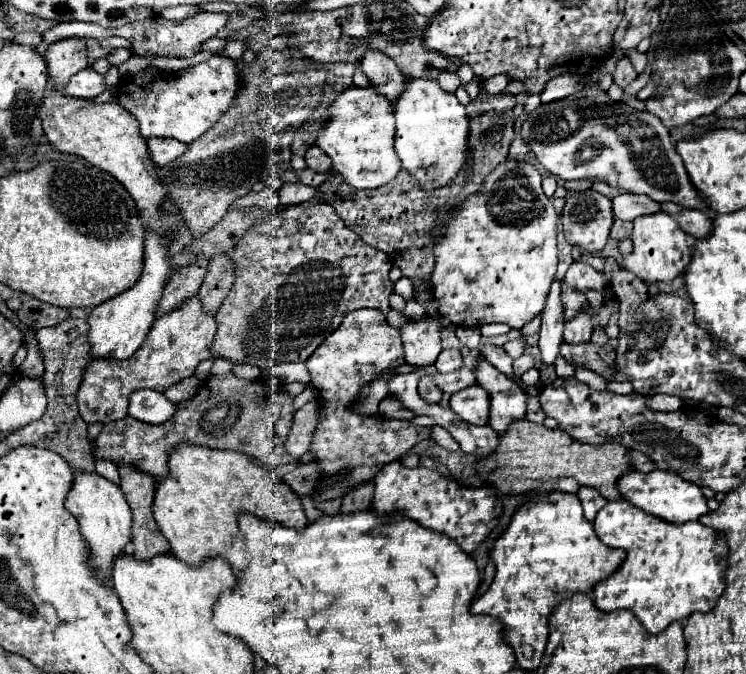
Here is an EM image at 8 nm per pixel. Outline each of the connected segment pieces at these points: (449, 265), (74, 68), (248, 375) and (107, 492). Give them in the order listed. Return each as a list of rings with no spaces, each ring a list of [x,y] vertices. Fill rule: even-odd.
[[[503,160],[501,164],[497,164],[493,168],[493,172],[487,174],[487,178],[481,184],[481,190],[477,194],[471,194],[463,200],[463,204],[451,208],[445,212],[445,218],[441,222],[435,224],[435,228],[431,230],[431,236],[435,238],[431,252],[435,256],[435,268],[431,272],[431,282],[433,282],[433,296],[439,304],[439,316],[445,322],[451,322],[455,326],[481,326],[481,324],[489,324],[489,322],[503,322],[511,328],[521,328],[525,322],[529,322],[533,316],[537,316],[543,310],[545,304],[545,296],[549,292],[551,280],[555,278],[555,268],[557,268],[557,212],[553,208],[553,202],[545,196],[543,188],[541,188],[541,172],[537,170],[535,162],[527,162],[527,160]]]
[[[65,38],[53,42],[45,52],[45,60],[49,66],[49,74],[55,80],[55,90],[63,90],[63,84],[73,74],[89,66],[87,46],[81,38]]]
[[[234,364],[232,371],[238,378],[247,380],[255,380],[261,376],[260,369],[249,364]]]
[[[77,470],[71,490],[65,498],[65,508],[77,518],[81,526],[83,540],[87,540],[87,546],[91,548],[91,564],[95,564],[101,576],[109,578],[113,558],[123,554],[131,542],[131,508],[125,502],[121,488],[97,472]]]

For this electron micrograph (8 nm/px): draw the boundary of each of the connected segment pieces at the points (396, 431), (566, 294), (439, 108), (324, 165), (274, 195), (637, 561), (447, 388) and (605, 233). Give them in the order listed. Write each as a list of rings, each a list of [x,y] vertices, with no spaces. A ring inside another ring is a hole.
[[[375,308],[347,312],[339,328],[305,360],[311,382],[321,392],[321,418],[311,444],[313,458],[321,464],[321,474],[333,476],[351,468],[363,468],[363,478],[343,478],[343,490],[323,490],[319,486],[319,490],[313,492],[315,500],[333,500],[335,496],[343,496],[355,484],[371,480],[383,464],[399,460],[409,448],[413,448],[413,444],[429,438],[429,428],[425,426],[411,426],[409,422],[385,420],[381,416],[361,416],[349,410],[363,384],[371,382],[381,370],[395,368],[403,362],[399,332],[385,320],[385,314]]]
[[[563,284],[563,308],[565,308],[565,320],[575,316],[581,308],[589,308],[589,302],[583,294],[579,294],[575,288]]]
[[[407,78],[403,92],[395,104],[395,152],[425,190],[433,190],[451,182],[465,166],[469,120],[465,106],[459,104],[455,94],[445,92],[437,80]]]
[[[315,144],[307,148],[305,162],[307,162],[307,168],[311,168],[313,172],[329,172],[331,166],[333,166],[331,158],[319,146],[315,146]]]
[[[265,186],[261,192],[249,192],[247,196],[239,198],[235,202],[235,206],[231,208],[239,208],[239,206],[259,206],[259,208],[277,208],[279,206],[279,192],[271,190],[269,186]]]
[[[613,500],[597,512],[593,522],[603,544],[625,550],[623,564],[605,580],[595,584],[593,602],[603,612],[631,610],[643,628],[659,634],[675,620],[691,612],[707,612],[723,594],[727,568],[727,540],[701,522],[667,524],[657,516],[645,514],[627,500]],[[725,544],[725,550],[721,548]]]
[[[459,368],[459,370],[449,372],[449,374],[435,374],[433,380],[443,392],[455,394],[455,392],[467,388],[467,386],[473,386],[475,384],[475,374],[469,368]]]
[[[593,188],[569,194],[563,208],[563,234],[569,244],[599,252],[609,238],[611,224],[611,200],[605,194]]]

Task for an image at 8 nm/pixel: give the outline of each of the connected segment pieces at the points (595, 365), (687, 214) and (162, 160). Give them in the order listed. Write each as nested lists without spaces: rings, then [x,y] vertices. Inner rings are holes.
[[[561,342],[559,352],[571,364],[587,366],[587,368],[595,370],[597,374],[601,374],[605,380],[611,380],[611,376],[615,374],[615,368],[611,368],[615,364],[615,348],[613,346],[607,346],[607,344],[599,346],[593,342],[585,342],[585,344]]]
[[[671,202],[661,204],[661,212],[669,214],[685,232],[691,232],[691,236],[707,236],[707,228],[711,228],[711,218],[705,212],[683,208]]]
[[[149,138],[147,140],[147,146],[149,146],[151,162],[155,166],[169,164],[171,160],[175,160],[177,156],[181,156],[189,148],[183,142],[177,142],[173,138]]]

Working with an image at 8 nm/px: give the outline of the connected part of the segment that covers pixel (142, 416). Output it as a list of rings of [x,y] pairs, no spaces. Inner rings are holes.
[[[137,390],[129,396],[129,416],[147,422],[161,424],[175,412],[175,404],[155,390]]]

